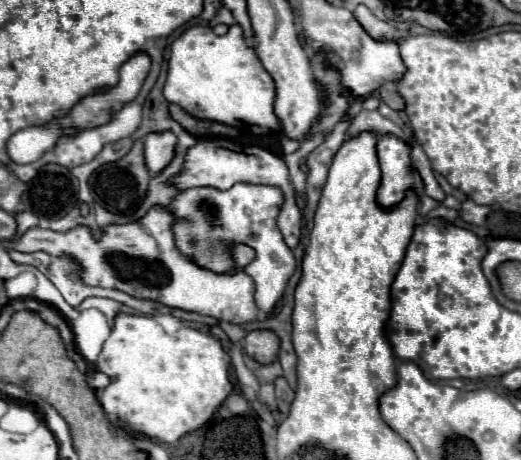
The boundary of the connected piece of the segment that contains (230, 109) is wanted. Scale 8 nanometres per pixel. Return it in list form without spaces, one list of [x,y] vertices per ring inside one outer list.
[[[208,25],[186,29],[170,47],[164,97],[196,119],[218,121],[258,135],[278,133],[270,75],[266,75],[254,47],[242,37],[242,27],[238,25],[232,25],[222,37]]]

